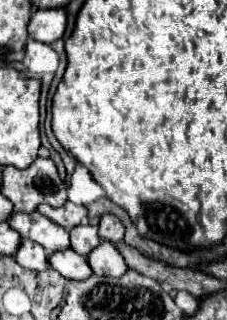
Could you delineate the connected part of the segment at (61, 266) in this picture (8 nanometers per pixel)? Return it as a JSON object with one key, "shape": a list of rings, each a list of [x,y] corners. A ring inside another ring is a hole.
{"shape":[[[72,248],[54,252],[50,256],[50,266],[68,280],[86,280],[92,276],[92,268],[90,268],[88,260],[80,254],[76,254]]]}

